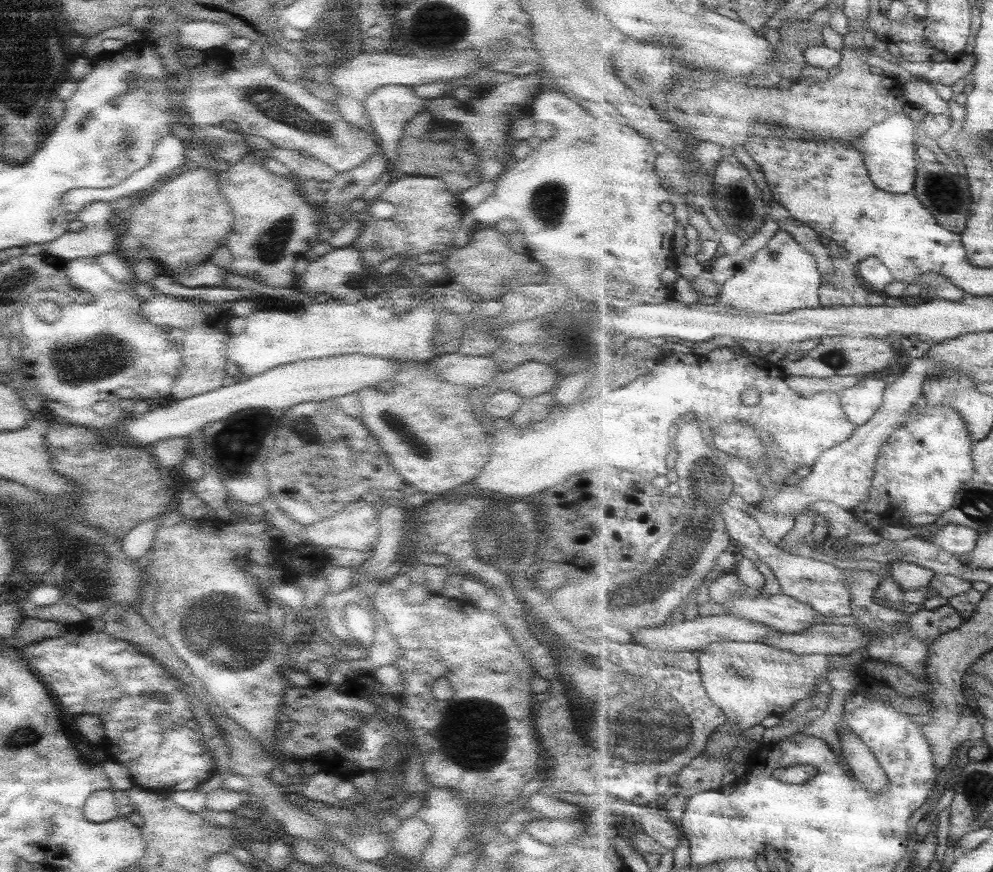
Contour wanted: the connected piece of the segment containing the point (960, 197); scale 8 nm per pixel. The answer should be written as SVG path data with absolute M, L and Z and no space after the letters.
M919 158L917 178L916 190L918 190L918 194L915 195L935 213L941 225L963 235L969 225L971 212L974 211L975 201L971 194L971 182L968 176L963 171L956 171L952 166L946 166L938 161L924 162Z

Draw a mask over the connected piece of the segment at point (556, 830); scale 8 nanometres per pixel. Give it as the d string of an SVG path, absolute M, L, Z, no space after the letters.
M544 817L528 822L525 829L536 840L544 844L558 846L558 844L564 844L572 838L578 838L586 830L586 826L584 826L584 822L574 820L574 818L553 819Z

